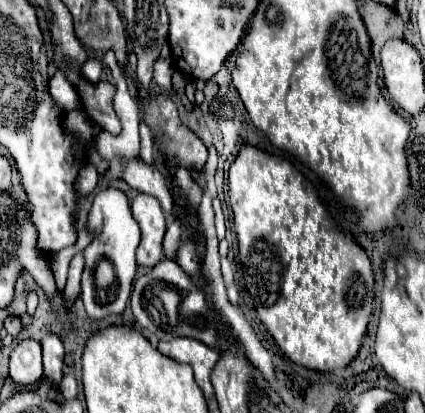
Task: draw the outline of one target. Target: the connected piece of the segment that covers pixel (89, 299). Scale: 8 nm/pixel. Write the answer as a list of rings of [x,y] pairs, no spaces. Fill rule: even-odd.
[[[106,188],[102,192],[98,192],[98,196],[94,198],[90,216],[88,216],[88,224],[94,228],[94,240],[88,244],[88,248],[84,250],[84,258],[86,258],[86,268],[82,274],[82,300],[86,306],[86,312],[92,320],[102,320],[108,314],[122,314],[126,308],[126,302],[130,298],[132,292],[132,282],[136,276],[136,246],[140,244],[140,228],[136,226],[136,220],[130,212],[130,204],[128,198],[122,190],[116,188]],[[100,258],[106,258],[114,264],[116,270],[116,278],[118,278],[118,304],[106,304],[100,306],[94,302],[94,270],[100,262]]]

